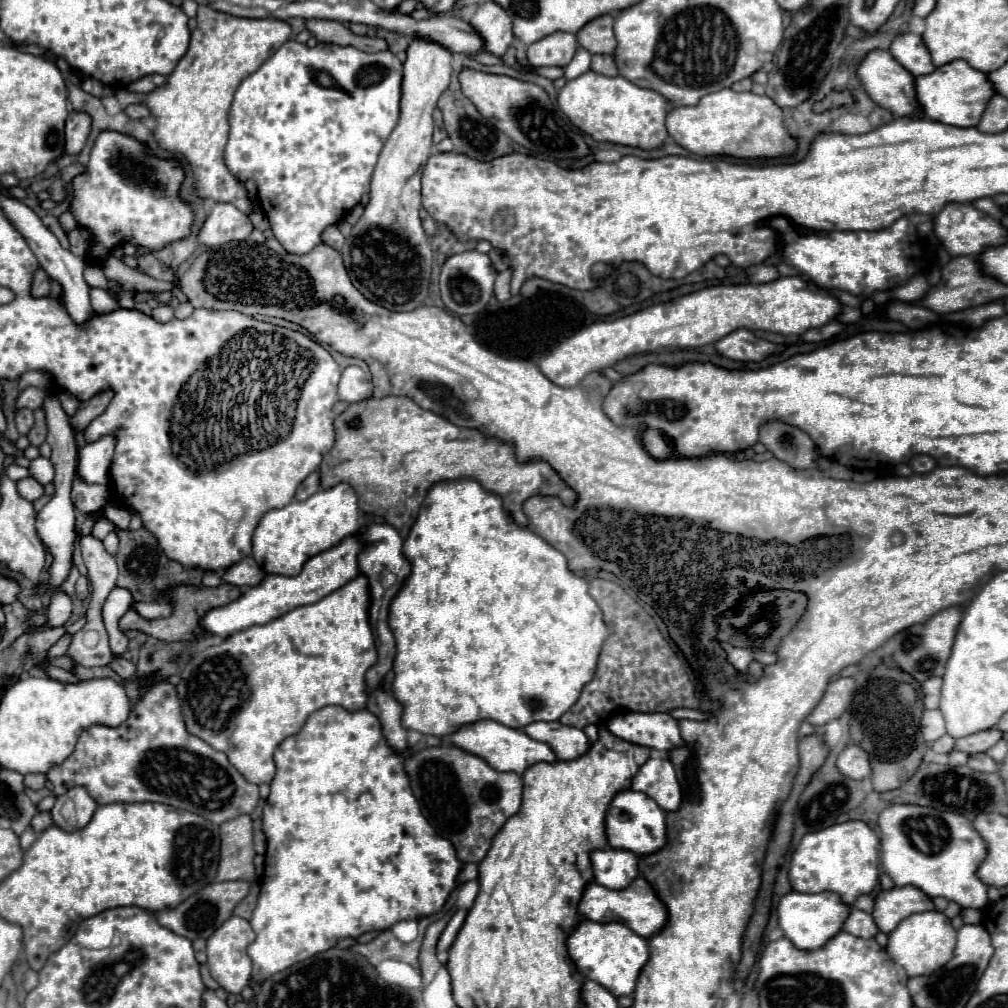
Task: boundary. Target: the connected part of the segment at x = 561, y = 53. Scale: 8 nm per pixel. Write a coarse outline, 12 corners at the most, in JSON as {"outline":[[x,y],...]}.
{"outline":[[555,32],[527,48],[529,62],[565,68],[577,36]]}

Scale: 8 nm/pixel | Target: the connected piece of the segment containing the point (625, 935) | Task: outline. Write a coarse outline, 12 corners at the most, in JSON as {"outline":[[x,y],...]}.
{"outline":[[581,920],[567,948],[585,978],[633,994],[647,940],[621,922]]}

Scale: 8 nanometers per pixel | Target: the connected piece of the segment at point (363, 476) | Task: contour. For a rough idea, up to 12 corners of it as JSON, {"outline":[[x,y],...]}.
{"outline":[[405,396],[335,418],[323,488],[403,538],[429,488],[469,478],[525,526],[533,494],[575,502],[547,462]]}

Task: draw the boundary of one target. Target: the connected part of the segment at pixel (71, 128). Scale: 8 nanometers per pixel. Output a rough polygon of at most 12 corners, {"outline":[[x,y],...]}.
{"outline":[[71,112],[65,124],[65,156],[85,146],[87,114]]}

